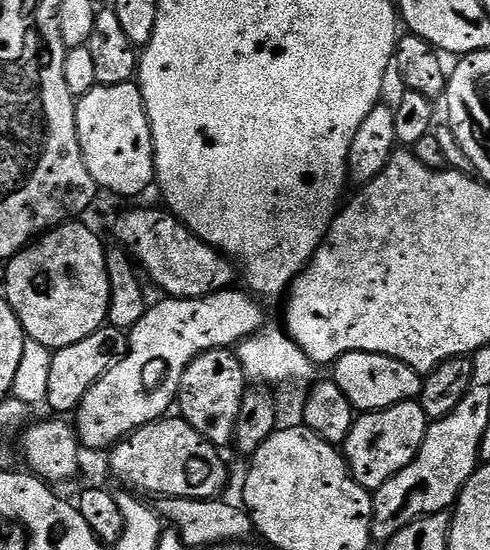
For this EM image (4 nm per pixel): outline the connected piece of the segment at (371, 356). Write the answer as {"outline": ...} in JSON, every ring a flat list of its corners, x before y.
{"outline":[[365,351,346,353,336,360,331,371,331,378,338,385,338,389,346,393,353,408,360,413,381,411,387,407,393,407,395,403,407,403,415,400,420,393,422,376,414,369,410,369,410,365,394,357,386,357,382,353]]}

